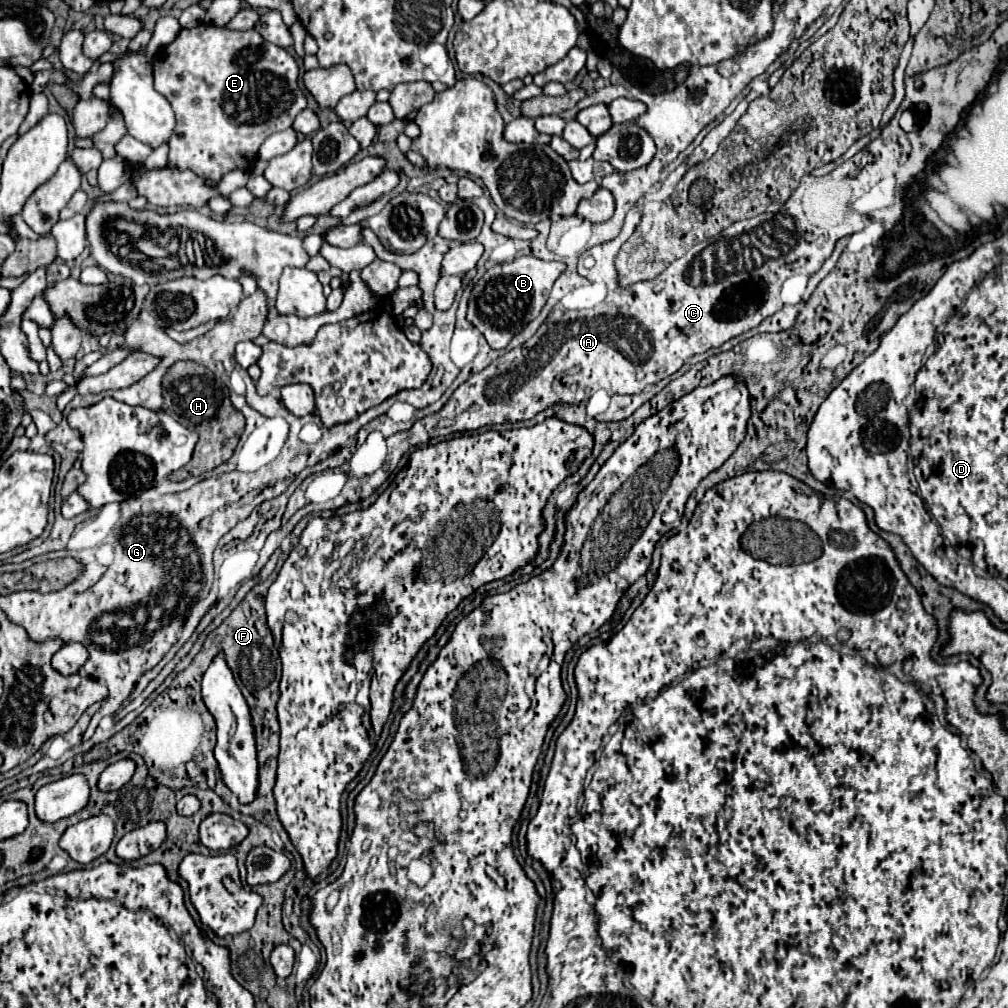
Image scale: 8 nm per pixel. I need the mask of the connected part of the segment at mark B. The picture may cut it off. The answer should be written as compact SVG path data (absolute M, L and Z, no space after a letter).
M519 256L513 262L489 268L471 290L467 320L485 336L493 350L503 350L515 334L539 316L553 282L563 270L563 262L545 262L533 256Z

